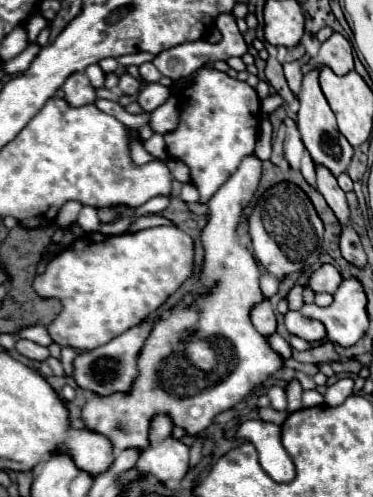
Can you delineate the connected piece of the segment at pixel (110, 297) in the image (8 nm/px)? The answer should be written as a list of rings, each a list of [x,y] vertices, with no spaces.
[[[151,227],[123,235],[85,233],[75,239],[67,249],[53,257],[45,271],[35,277],[35,293],[45,299],[59,299],[63,309],[57,319],[47,327],[53,343],[75,349],[95,349],[109,339],[121,335],[129,327],[141,323],[155,313],[191,275],[193,275],[195,243],[179,227]]]

